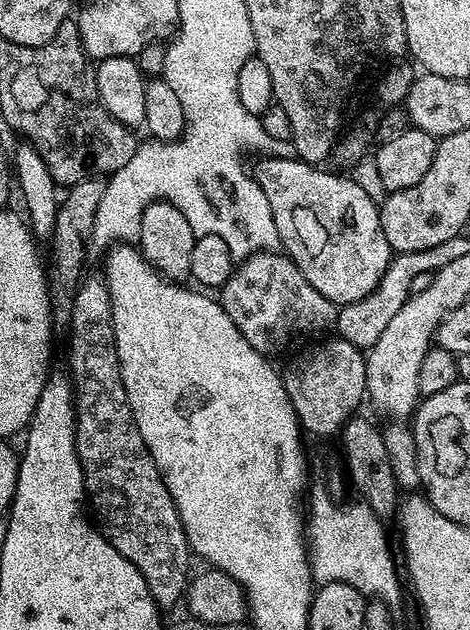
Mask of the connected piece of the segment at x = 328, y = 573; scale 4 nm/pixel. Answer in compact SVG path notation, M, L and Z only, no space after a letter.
M311 488L304 528L308 538L310 572L315 582L348 583L361 593L378 599L386 589L386 529L383 518L377 517L365 500L354 499L351 505L338 505L325 488Z

